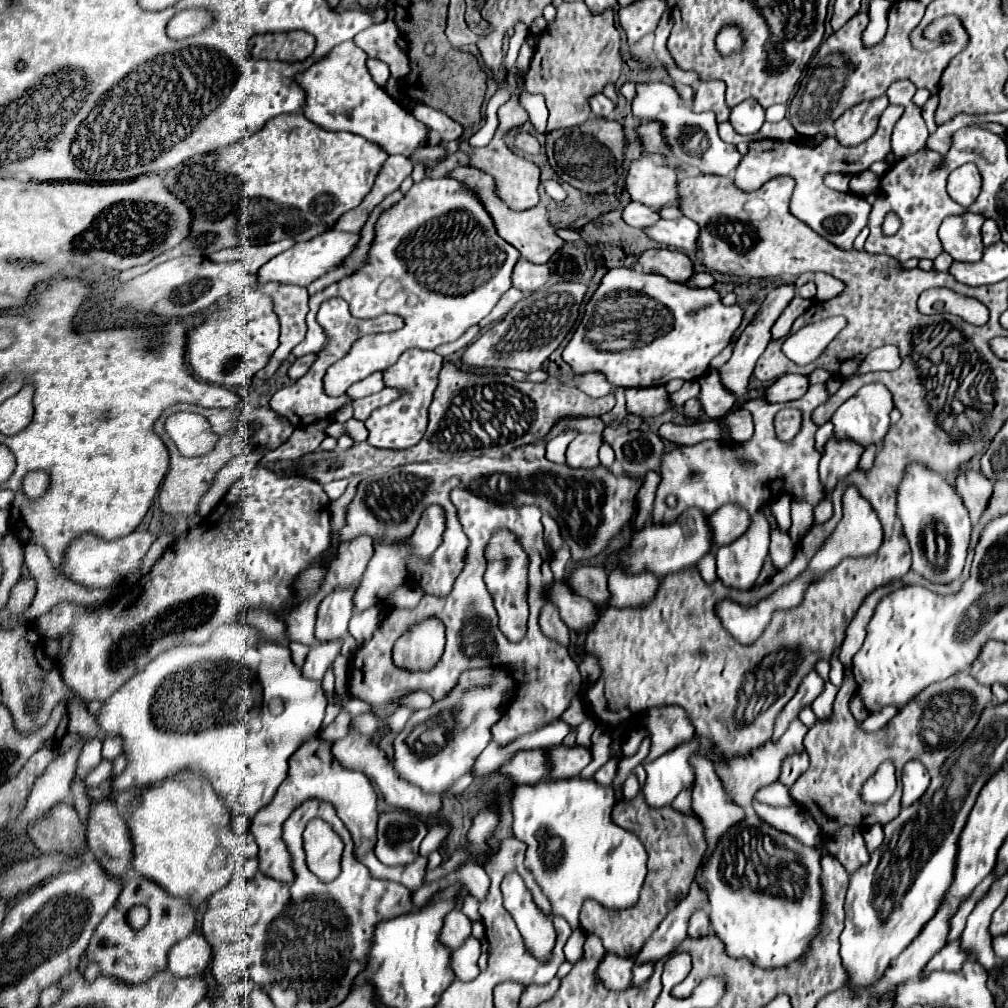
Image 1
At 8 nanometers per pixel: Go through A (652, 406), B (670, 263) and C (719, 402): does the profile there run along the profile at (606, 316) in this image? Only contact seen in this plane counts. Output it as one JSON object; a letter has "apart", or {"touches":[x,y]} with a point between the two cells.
{"A":{"touches":[644,387]},"B":{"touches":[650,272]},"C":{"touches":[703,375]}}

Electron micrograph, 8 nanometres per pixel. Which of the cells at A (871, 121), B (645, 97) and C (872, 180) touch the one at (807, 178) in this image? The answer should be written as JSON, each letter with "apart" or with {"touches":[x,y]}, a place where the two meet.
{"A":{"touches":[863,141]},"B":{"touches":[739,163]},"C":{"touches":[856,193]}}

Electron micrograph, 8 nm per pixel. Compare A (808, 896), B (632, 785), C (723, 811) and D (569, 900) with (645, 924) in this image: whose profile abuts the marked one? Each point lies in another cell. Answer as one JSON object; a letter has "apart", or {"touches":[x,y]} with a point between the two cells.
{"A":{"touches":[700,867]},"B":{"touches":[632,798]},"C":{"touches":[703,830]},"D":{"touches":[642,884]}}

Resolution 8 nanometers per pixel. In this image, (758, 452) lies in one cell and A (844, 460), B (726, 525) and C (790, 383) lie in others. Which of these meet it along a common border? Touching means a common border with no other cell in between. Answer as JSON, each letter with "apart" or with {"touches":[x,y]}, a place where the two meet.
{"A":{"touches":[819,476]},"B":{"touches":[731,503]},"C":{"touches":[787,401]}}

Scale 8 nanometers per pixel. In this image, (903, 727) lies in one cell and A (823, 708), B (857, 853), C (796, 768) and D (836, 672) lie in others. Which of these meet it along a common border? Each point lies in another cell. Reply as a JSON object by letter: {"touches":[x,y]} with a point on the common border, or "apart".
{"A":{"touches":[831,707]},"B":{"touches":[841,827]},"C":{"touches":[807,767]},"D":{"touches":[842,678]}}

